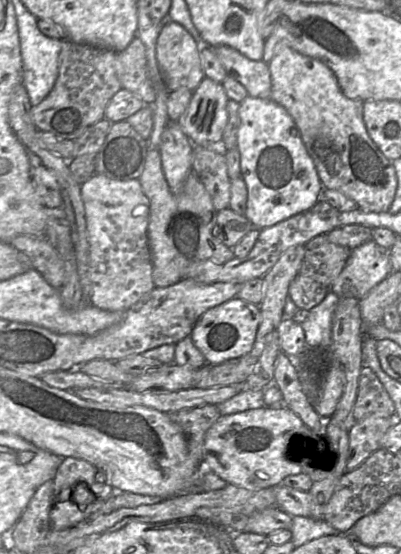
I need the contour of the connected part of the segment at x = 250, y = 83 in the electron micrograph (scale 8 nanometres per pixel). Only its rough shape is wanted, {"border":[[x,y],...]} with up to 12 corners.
{"border":[[211,47],[227,75],[252,97],[270,98],[271,75],[263,60]]}

